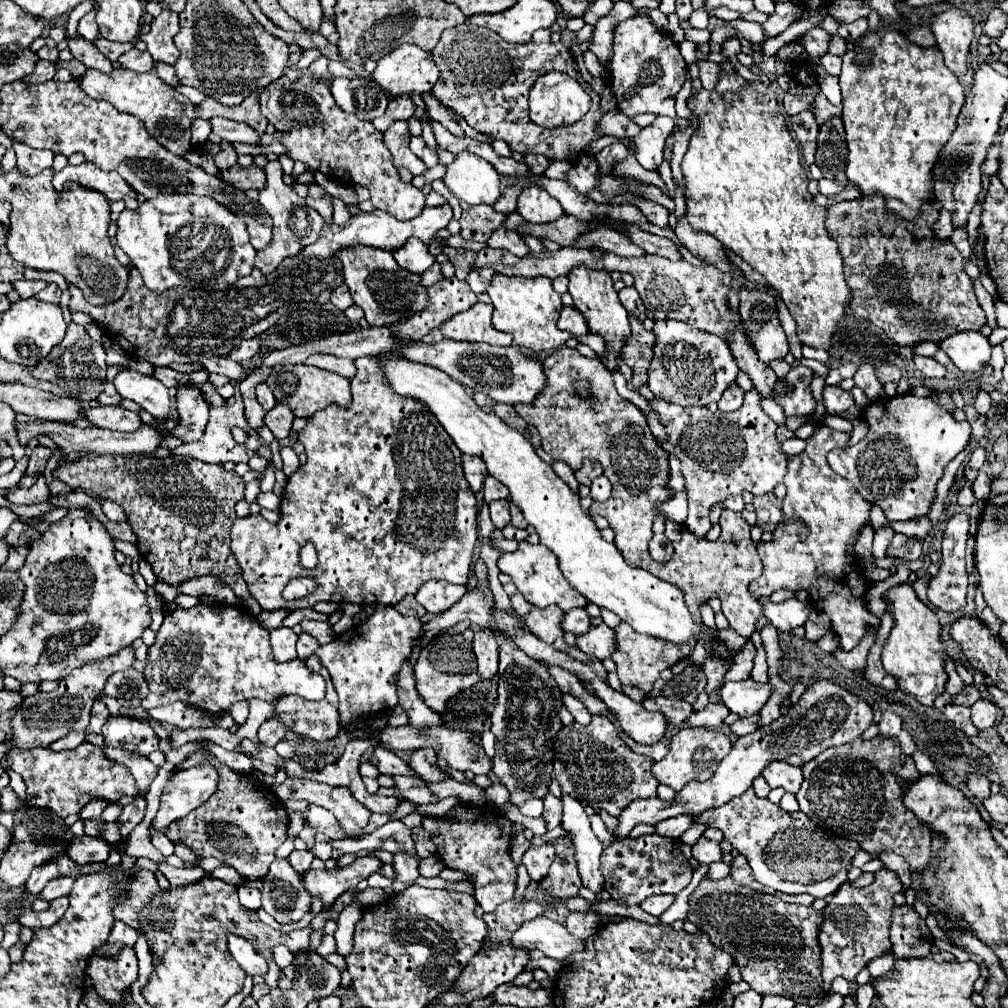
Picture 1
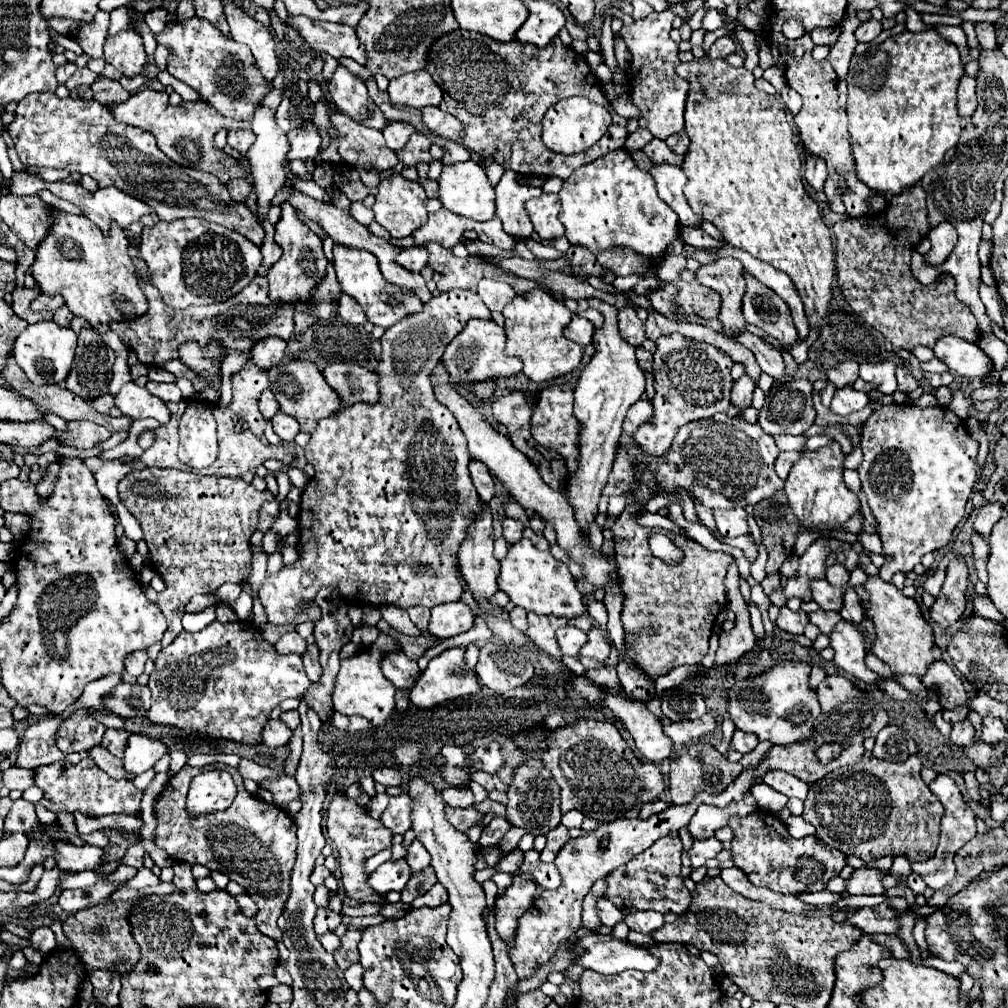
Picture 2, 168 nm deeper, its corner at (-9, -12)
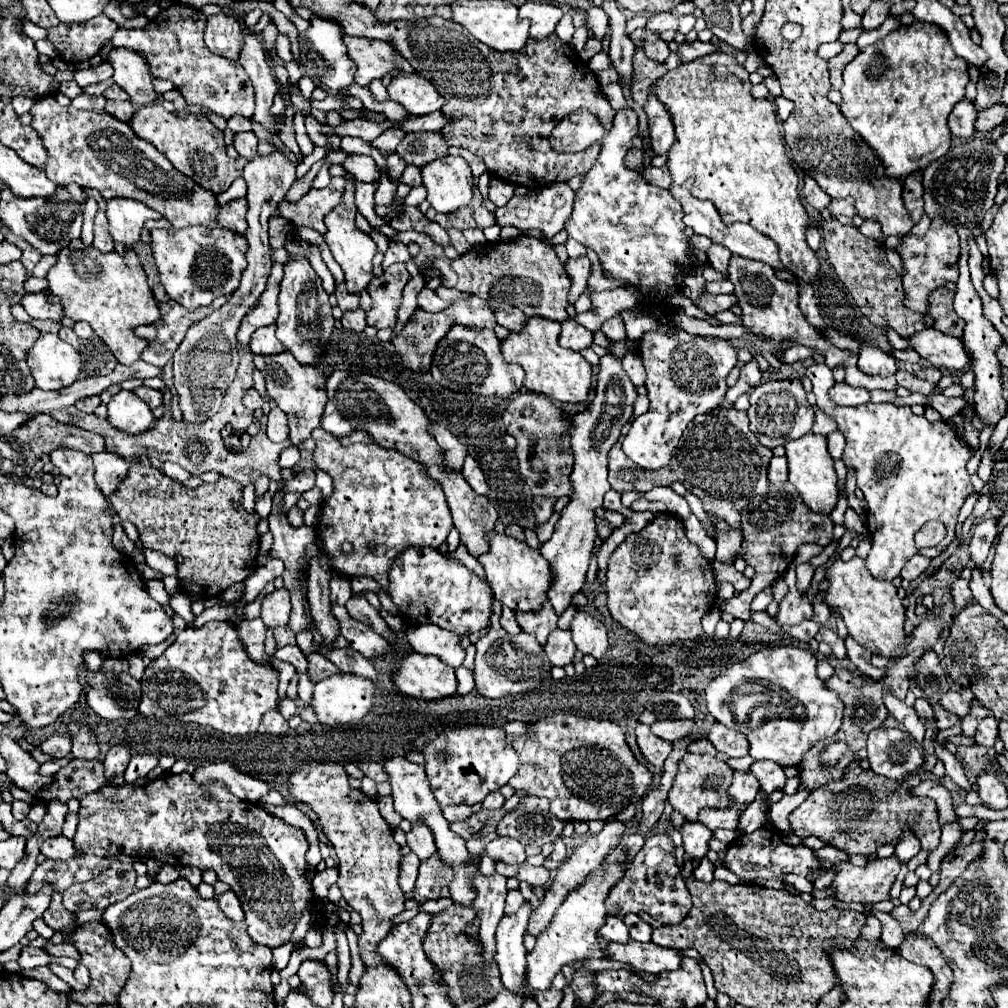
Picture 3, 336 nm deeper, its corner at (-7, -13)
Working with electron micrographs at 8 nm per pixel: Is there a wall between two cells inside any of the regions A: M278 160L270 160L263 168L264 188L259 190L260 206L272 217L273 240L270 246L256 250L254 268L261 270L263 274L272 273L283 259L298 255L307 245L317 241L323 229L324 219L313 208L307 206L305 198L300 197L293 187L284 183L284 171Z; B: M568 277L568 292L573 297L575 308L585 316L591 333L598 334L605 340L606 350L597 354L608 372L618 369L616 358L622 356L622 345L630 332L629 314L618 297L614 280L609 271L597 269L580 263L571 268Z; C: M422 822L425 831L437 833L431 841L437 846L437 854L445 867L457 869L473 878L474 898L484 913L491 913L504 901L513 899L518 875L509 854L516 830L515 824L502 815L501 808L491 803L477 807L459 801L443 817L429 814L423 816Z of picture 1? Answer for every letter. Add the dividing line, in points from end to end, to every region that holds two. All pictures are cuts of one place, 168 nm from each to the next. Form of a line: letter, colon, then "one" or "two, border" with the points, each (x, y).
A: one
B: one
C: one

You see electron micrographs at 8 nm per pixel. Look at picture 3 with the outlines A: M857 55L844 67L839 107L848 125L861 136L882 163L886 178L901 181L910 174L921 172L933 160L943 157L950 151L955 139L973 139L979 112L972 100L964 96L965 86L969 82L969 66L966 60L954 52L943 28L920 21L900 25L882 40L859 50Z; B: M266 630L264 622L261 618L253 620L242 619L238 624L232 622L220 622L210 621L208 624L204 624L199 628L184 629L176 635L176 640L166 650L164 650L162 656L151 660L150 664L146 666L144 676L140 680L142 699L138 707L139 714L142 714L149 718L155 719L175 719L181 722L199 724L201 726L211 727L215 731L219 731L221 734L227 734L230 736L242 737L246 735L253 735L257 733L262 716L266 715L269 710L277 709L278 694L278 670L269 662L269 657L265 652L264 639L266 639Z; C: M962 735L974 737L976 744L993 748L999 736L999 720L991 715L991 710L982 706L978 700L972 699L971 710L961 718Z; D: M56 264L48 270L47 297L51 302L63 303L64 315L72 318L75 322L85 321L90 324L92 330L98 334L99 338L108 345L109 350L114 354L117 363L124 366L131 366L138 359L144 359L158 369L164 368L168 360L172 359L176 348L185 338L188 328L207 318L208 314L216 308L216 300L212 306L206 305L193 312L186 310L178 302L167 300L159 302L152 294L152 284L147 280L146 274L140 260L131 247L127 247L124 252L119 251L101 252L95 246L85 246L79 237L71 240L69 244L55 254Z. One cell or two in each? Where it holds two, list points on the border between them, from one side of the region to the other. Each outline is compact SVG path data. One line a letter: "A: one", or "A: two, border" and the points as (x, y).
A: two, border (964, 98), (960, 99), (947, 115), (947, 127), (955, 138)
B: two, border (236, 624), (234, 627), (243, 648), (254, 659), (269, 662)
C: two, border (991, 715), (987, 715), (976, 726), (974, 736)
D: two, border (157, 301), (159, 318), (137, 325), (132, 330), (147, 343), (142, 357)

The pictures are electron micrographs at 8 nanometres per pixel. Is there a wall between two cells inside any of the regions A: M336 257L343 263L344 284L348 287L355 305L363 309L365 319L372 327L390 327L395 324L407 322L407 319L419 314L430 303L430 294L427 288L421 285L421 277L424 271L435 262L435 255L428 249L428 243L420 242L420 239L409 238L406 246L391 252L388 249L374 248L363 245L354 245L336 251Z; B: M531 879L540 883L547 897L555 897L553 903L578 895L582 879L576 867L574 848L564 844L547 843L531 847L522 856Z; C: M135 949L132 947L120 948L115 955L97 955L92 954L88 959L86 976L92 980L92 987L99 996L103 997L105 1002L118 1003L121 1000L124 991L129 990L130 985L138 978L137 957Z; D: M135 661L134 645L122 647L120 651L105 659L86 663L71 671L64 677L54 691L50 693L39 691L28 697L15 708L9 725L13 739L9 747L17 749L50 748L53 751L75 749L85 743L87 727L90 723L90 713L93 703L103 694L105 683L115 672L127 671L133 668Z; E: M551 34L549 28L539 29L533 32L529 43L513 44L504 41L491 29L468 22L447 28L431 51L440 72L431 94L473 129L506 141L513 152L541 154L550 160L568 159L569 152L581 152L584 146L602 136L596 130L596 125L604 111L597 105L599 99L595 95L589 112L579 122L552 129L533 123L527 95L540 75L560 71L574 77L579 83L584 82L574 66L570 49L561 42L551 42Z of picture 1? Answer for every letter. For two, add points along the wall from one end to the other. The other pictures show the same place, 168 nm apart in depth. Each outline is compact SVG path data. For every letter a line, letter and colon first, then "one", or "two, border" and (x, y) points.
A: two, border (393, 252), (393, 258), (404, 269), (419, 275)
B: two, border (554, 845), (554, 858), (540, 882)
C: one
D: two, border (85, 732), (83, 730), (72, 730), (58, 738), (50, 747)
E: one

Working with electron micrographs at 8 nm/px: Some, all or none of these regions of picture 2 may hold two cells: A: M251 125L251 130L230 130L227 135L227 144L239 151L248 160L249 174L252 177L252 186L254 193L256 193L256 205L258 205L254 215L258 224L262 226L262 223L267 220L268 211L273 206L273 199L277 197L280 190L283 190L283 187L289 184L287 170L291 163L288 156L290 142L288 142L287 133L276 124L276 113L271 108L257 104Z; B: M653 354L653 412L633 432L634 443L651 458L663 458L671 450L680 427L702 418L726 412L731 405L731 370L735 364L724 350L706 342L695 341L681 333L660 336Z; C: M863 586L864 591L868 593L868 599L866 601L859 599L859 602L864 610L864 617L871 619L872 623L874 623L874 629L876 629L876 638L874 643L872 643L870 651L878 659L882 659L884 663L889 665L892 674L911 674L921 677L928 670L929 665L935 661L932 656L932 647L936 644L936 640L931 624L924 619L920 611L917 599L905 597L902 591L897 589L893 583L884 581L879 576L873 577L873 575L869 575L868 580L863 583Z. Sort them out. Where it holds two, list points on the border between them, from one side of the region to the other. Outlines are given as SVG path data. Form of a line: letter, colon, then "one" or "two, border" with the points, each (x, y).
A: two, border (251, 129), (255, 138), (244, 152), (244, 155)
B: one
C: one

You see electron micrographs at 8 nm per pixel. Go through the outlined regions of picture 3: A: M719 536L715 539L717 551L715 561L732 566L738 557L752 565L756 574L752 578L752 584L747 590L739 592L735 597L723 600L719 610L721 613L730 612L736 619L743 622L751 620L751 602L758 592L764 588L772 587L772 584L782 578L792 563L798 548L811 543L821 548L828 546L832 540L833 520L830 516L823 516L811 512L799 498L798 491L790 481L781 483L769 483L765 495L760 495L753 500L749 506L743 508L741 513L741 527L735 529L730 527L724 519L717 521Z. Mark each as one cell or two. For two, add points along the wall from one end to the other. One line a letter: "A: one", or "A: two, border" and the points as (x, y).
A: two, border (740, 528), (742, 540), (737, 552), (738, 556)

